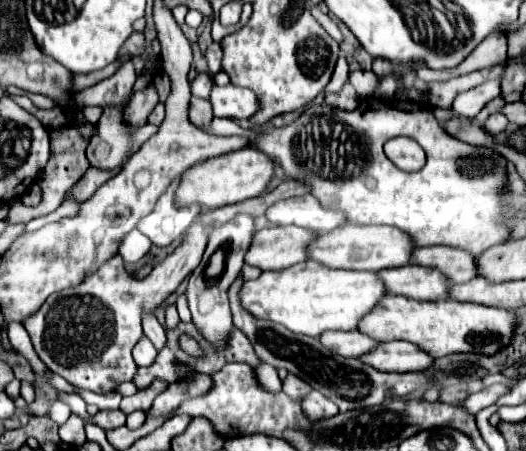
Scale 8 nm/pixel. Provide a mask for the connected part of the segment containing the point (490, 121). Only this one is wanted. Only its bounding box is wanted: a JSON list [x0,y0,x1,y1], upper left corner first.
[485,112,509,132]

